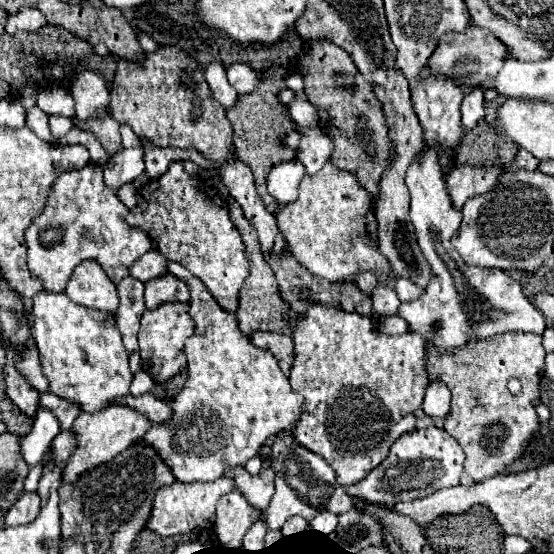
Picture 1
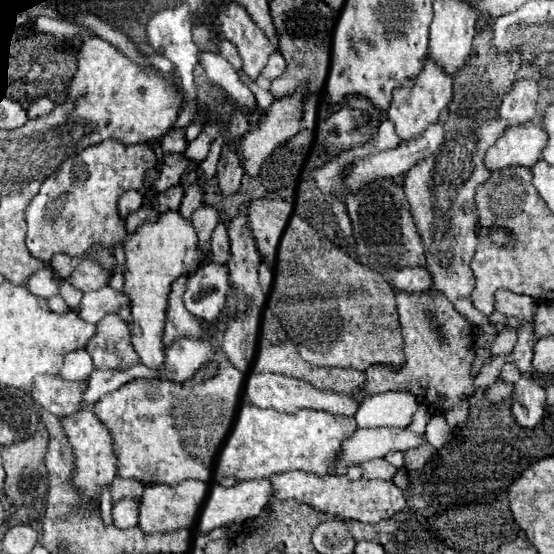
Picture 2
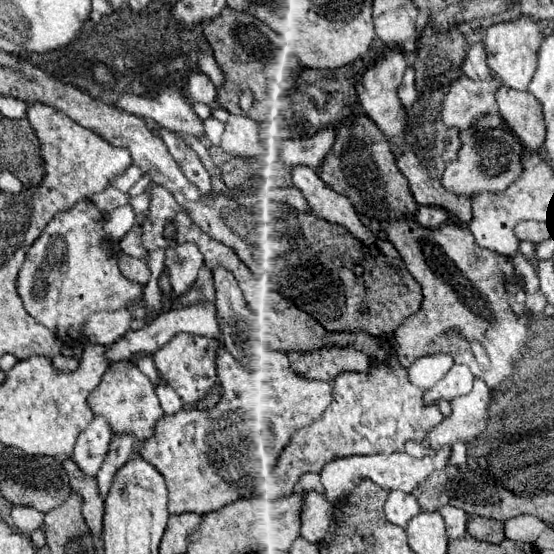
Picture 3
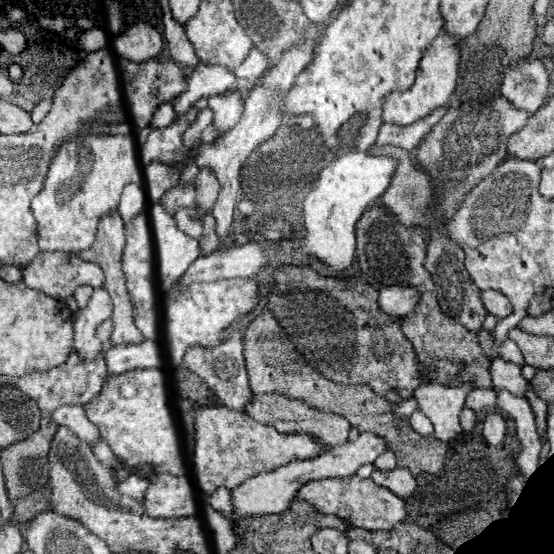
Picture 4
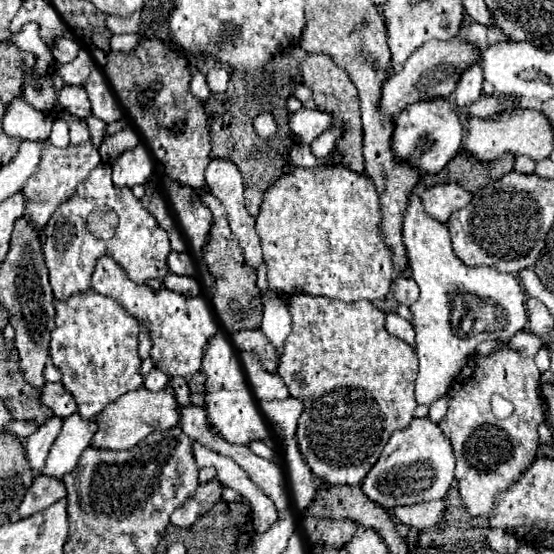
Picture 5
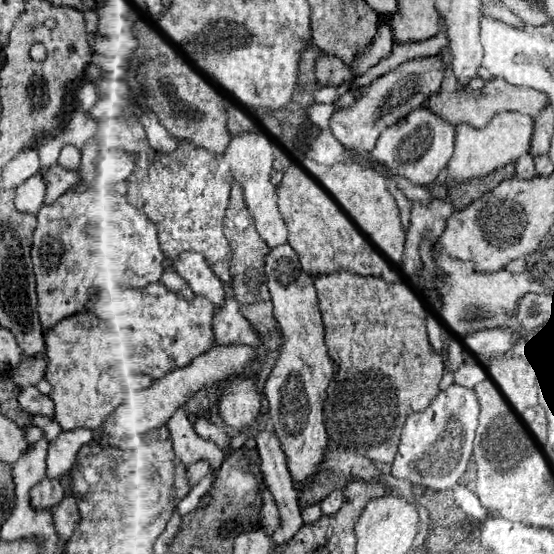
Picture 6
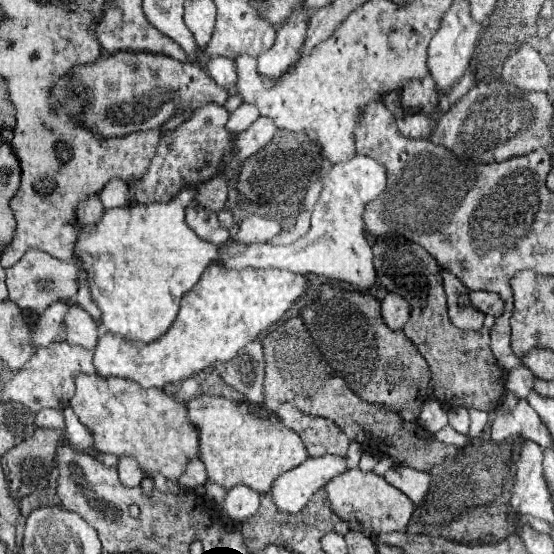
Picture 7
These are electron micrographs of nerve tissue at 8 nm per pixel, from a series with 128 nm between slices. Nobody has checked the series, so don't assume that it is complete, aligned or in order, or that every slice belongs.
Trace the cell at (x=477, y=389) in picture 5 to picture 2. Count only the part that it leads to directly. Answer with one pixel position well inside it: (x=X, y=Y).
(x=440, y=345)

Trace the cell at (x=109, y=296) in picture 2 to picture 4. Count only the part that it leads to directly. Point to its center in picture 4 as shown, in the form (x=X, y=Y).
(x=88, y=318)

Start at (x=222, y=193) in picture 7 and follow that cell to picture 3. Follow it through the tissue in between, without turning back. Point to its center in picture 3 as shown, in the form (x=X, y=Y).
(x=187, y=158)

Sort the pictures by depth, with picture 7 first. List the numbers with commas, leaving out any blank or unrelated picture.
7, 4, 2, 3, 1, 5, 6

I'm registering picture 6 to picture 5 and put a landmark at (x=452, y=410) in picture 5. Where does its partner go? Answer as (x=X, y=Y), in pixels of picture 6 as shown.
(x=474, y=391)

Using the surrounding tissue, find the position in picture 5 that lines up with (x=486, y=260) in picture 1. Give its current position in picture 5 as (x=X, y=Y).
(x=475, y=265)

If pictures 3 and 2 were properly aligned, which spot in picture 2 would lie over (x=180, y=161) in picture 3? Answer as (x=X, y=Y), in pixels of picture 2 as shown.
(x=223, y=135)

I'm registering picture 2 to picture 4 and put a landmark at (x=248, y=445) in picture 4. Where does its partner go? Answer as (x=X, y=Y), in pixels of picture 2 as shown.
(x=251, y=437)

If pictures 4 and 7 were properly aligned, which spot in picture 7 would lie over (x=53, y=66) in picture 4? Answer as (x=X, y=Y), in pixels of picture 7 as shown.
(x=43, y=68)

